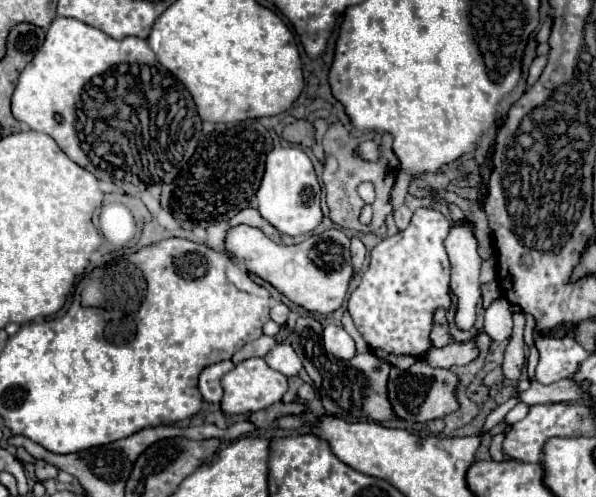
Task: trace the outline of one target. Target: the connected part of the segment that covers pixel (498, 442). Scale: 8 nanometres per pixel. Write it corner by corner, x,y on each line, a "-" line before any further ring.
507,425
504,432
499,433
498,436
494,436
494,438
492,438
489,447
489,452
492,460
504,460
502,444
506,433
509,432
511,428
511,425

